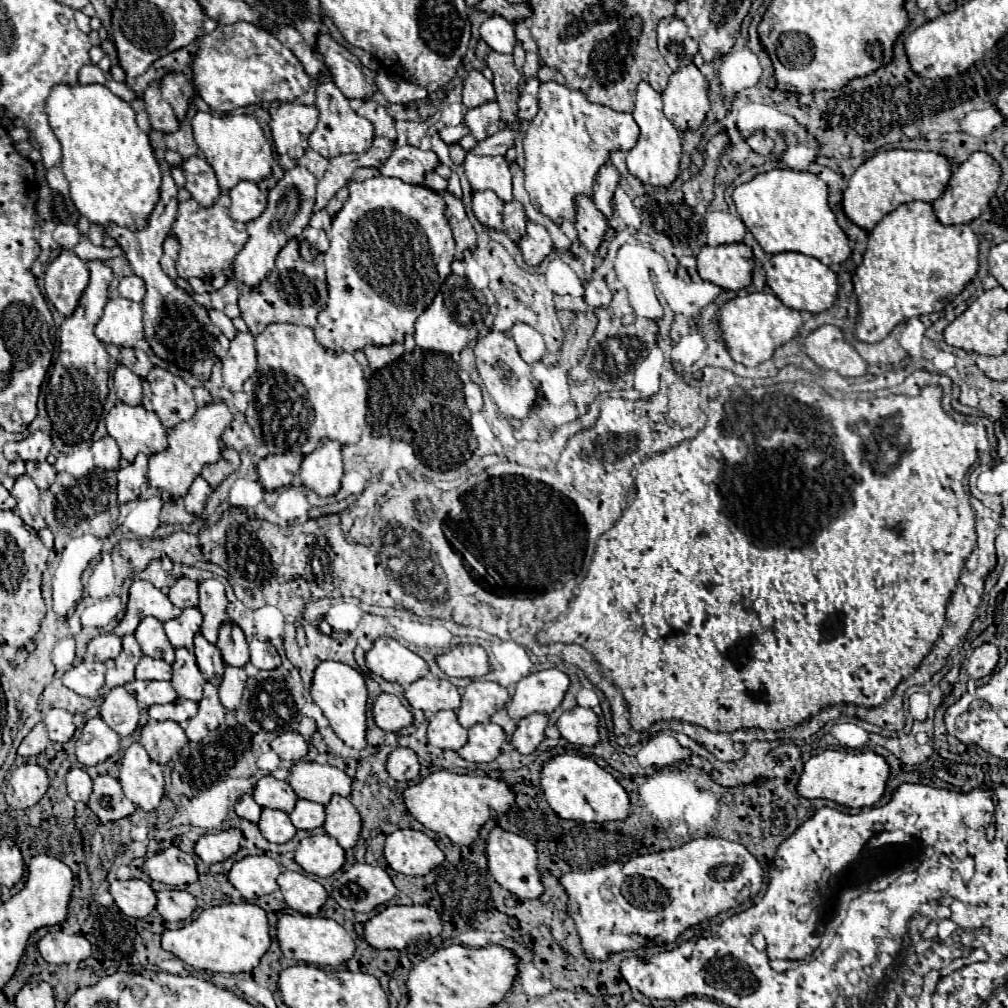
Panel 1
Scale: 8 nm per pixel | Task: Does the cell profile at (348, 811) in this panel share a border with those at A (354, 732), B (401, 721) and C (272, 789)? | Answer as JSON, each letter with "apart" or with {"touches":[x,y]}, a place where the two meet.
{"A":"apart","B":"apart","C":"apart"}

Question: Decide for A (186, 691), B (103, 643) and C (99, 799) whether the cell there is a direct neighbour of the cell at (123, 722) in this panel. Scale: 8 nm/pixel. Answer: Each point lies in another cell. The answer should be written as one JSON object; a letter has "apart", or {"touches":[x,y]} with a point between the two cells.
{"A":"apart","B":"apart","C":"apart"}

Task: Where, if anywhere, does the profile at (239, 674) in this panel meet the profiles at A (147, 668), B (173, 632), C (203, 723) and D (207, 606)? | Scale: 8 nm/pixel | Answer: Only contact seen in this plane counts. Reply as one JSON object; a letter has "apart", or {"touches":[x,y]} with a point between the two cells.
{"A":"apart","B":"apart","C":{"touches":[220,700]},"D":"apart"}

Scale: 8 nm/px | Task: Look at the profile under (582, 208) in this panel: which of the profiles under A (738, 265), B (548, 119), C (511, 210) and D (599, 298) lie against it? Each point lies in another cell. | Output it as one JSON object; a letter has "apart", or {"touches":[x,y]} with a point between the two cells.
{"A":"apart","B":{"touches":[574,206]},"C":"apart","D":"apart"}

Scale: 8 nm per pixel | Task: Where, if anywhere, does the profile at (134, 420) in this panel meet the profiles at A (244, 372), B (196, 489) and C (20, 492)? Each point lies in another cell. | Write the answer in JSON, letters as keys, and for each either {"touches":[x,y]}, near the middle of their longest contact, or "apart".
{"A":"apart","B":"apart","C":"apart"}

